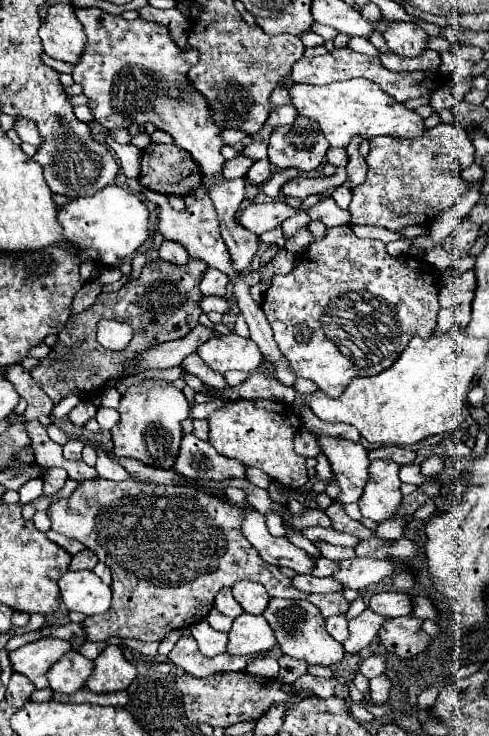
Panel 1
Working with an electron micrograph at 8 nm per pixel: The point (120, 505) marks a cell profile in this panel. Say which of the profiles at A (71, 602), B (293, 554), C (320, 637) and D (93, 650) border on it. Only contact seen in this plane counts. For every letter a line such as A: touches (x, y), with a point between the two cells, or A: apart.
A: touches (109, 606)
B: touches (251, 543)
C: touches (302, 599)
D: touches (95, 641)

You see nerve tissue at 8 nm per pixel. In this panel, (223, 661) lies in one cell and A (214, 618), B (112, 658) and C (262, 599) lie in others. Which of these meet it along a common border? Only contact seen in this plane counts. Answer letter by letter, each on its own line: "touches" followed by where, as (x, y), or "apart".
A: apart
B: apart
C: apart

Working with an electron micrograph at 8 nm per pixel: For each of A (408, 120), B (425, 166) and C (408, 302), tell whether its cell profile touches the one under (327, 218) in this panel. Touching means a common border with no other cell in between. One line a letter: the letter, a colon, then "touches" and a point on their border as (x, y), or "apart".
A: apart
B: touches (349, 215)
C: touches (337, 225)

